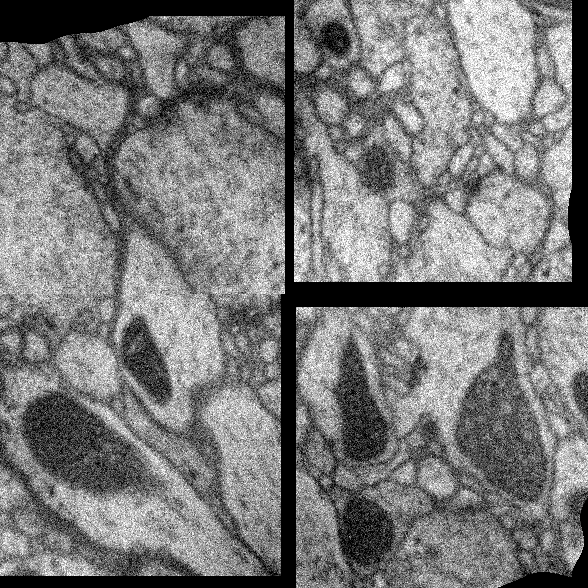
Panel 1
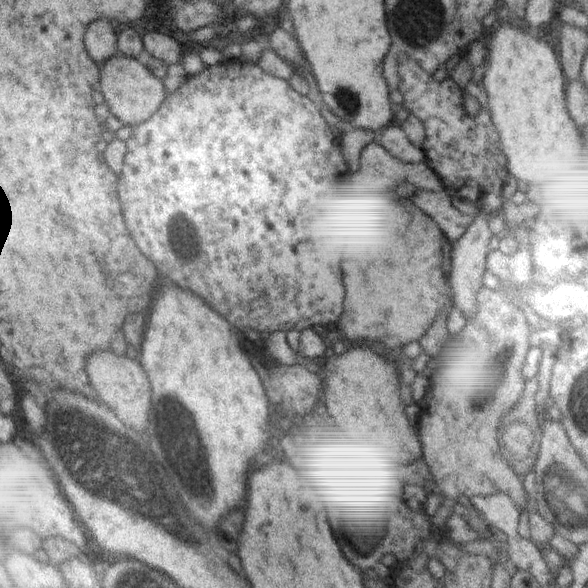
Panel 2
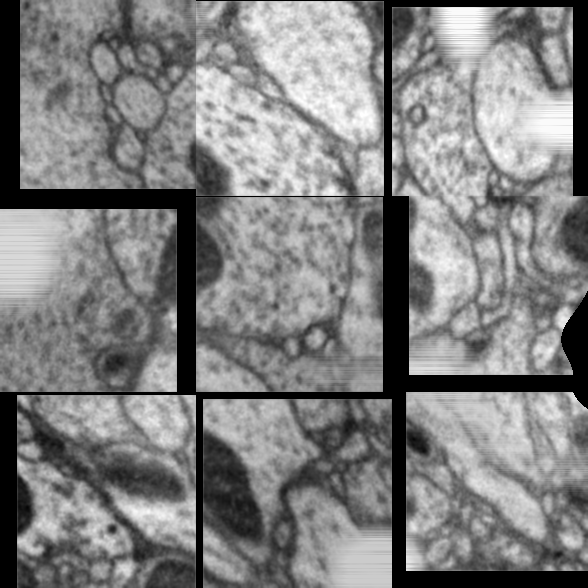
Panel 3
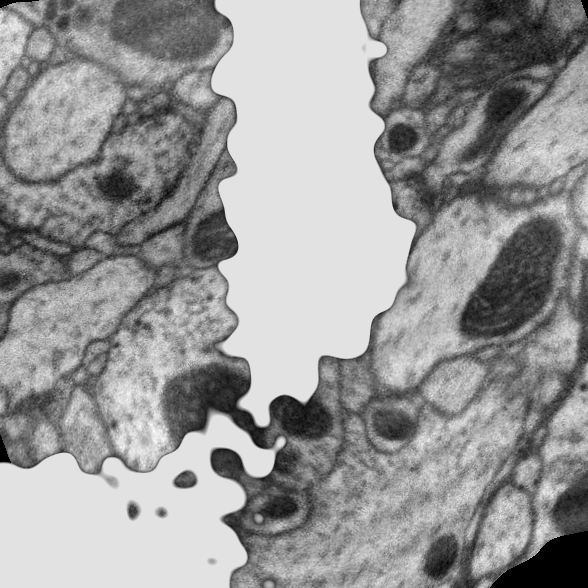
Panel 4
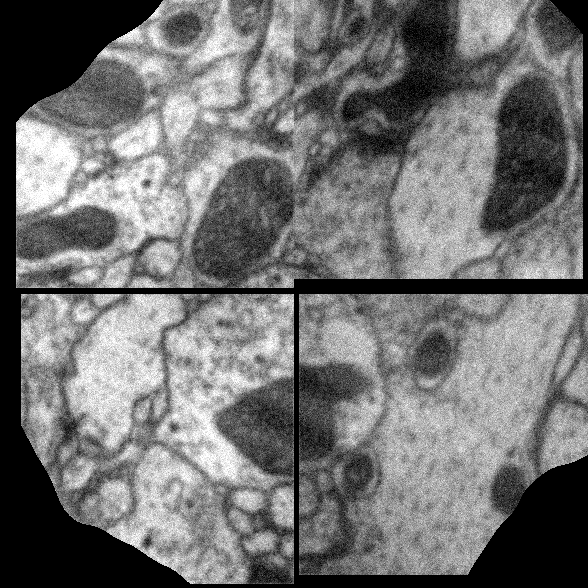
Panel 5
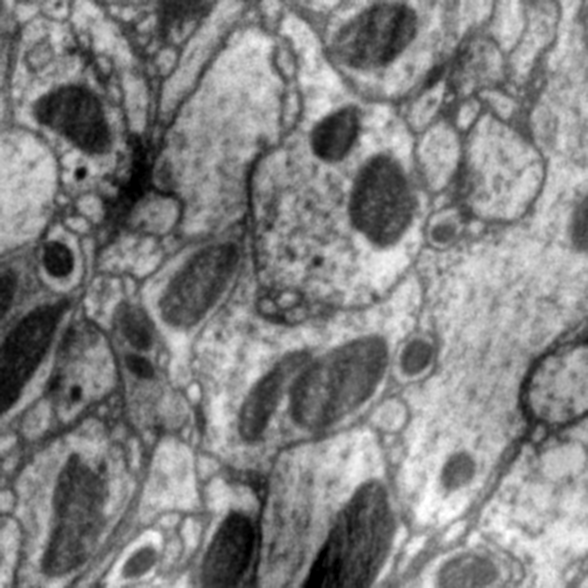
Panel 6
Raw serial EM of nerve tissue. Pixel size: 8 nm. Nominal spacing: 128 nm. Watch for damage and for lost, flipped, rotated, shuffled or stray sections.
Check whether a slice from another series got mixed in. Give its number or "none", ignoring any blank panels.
none

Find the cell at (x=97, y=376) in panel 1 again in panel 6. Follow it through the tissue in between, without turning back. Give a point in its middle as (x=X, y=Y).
(x=390, y=415)

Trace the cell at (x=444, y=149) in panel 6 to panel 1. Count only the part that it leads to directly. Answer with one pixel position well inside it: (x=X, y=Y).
(x=96, y=109)

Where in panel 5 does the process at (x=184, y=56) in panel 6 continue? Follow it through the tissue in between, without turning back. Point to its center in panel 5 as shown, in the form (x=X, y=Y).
(x=115, y=276)

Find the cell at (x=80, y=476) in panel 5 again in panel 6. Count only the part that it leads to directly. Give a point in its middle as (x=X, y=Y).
(x=337, y=214)

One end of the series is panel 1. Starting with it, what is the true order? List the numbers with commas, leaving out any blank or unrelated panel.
1, 2, 3, 4, 5, 6

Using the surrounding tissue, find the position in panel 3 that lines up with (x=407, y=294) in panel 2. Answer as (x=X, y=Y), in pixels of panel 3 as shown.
(x=426, y=270)

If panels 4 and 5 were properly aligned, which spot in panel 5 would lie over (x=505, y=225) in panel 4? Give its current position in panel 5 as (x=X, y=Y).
(x=485, y=127)

